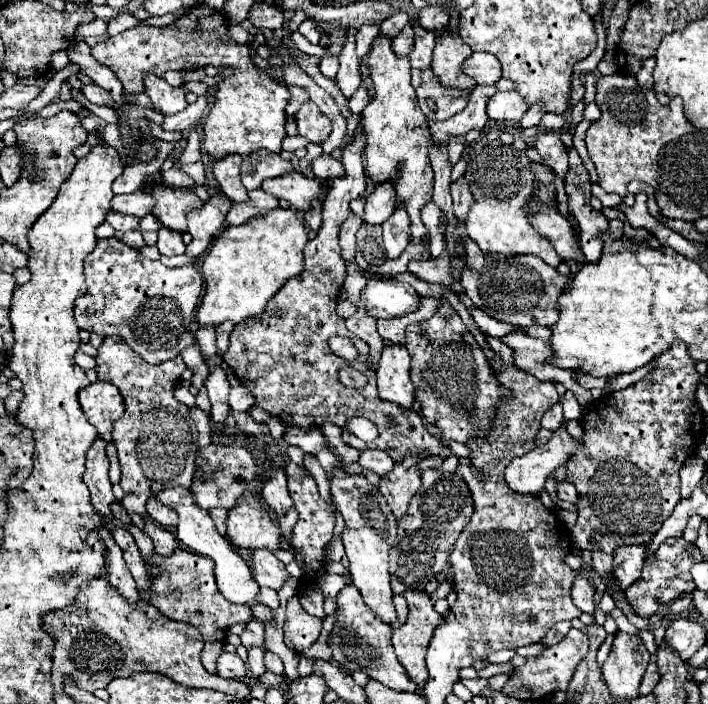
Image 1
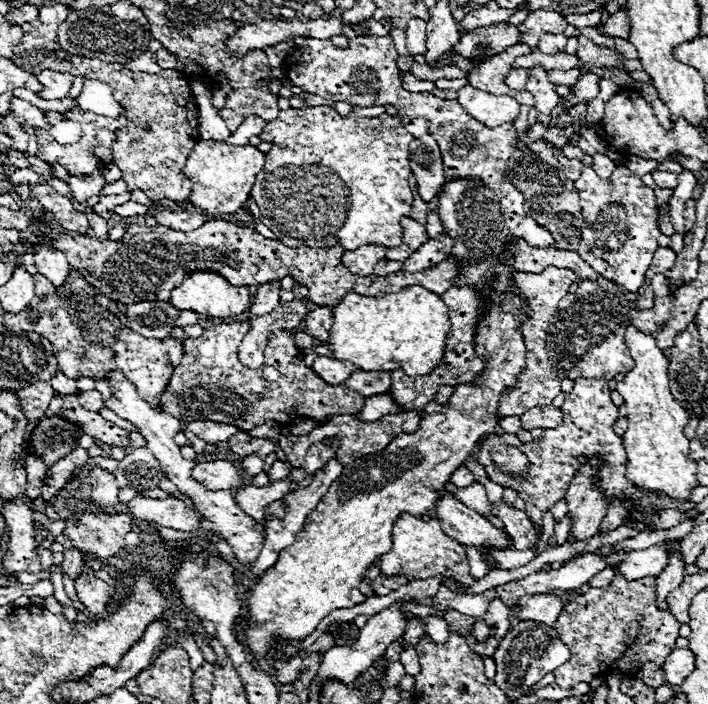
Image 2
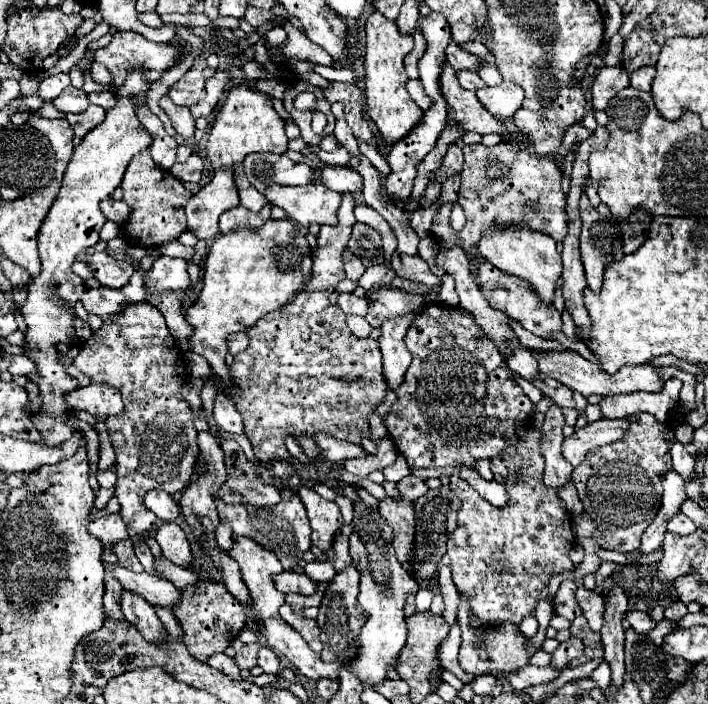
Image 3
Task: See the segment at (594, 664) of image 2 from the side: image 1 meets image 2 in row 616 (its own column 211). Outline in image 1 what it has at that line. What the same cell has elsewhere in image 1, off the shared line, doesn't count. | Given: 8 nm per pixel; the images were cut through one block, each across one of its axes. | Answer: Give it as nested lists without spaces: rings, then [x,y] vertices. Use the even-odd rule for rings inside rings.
[[[176,548],[172,556],[164,558],[164,556],[154,554],[148,562],[160,570],[158,574],[148,572],[150,604],[156,606],[166,618],[178,620],[178,622],[188,622],[200,630],[202,640],[204,640],[202,664],[210,674],[216,674],[216,662],[218,662],[218,656],[222,654],[222,646],[226,642],[228,628],[236,622],[246,624],[250,620],[248,604],[234,604],[220,594],[220,590],[216,586],[216,578],[214,578],[214,560],[212,558],[200,556],[200,554],[184,550],[184,548]]]

